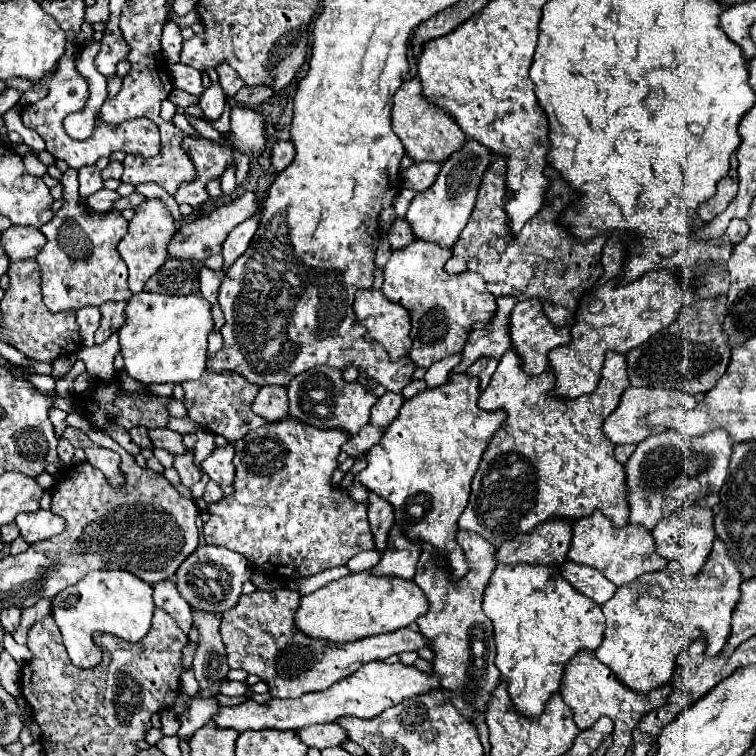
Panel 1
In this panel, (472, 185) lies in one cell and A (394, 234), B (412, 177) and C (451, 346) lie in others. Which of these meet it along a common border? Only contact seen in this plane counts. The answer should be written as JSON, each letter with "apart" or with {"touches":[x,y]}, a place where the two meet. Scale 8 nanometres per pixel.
{"A":{"touches":[410,226]},"B":{"touches":[434,181]},"C":{"touches":[433,241]}}

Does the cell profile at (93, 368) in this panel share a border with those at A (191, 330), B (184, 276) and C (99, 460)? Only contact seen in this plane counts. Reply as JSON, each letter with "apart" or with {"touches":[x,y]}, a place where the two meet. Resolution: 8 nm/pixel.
{"A":{"touches":[118,341]},"B":"apart","C":"apart"}

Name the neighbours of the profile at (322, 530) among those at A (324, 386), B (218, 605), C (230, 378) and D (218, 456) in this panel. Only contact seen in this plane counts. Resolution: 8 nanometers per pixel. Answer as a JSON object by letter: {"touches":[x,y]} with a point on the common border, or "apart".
{"A":{"touches":[319,427]},"B":{"touches":[233,551]},"C":{"touches":[250,431]},"D":{"touches":[233,463]}}

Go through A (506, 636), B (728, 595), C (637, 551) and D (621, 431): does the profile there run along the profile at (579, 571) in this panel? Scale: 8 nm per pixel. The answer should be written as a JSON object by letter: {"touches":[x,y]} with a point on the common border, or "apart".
{"A":{"touches":[576,589]},"B":{"touches":[611,596]},"C":{"touches":[595,569]},"D":"apart"}

